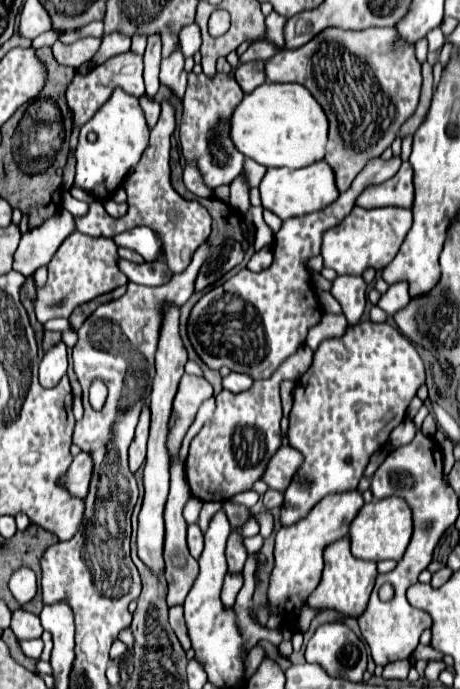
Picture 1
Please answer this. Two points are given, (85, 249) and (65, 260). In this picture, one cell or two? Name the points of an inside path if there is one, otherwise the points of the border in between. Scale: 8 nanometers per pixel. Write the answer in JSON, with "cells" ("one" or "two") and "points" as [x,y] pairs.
{"cells":"one","points":[[76,257]]}

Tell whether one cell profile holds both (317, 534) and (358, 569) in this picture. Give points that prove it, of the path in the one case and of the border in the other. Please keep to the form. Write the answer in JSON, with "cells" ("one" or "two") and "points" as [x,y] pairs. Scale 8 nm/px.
{"cells":"two","points":[[307,597],[319,585],[320,577],[324,570],[324,551],[327,549],[327,546],[337,543],[337,540],[348,537]]}

